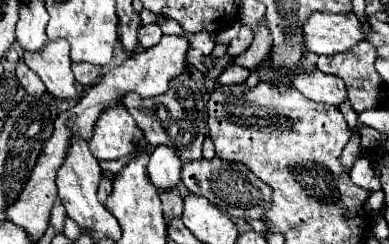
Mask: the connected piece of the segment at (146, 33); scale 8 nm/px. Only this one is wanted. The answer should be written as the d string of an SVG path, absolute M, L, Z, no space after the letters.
M149 24L149 26L139 28L139 42L143 48L155 46L161 40L161 36L163 36L163 32L161 32L159 24Z

